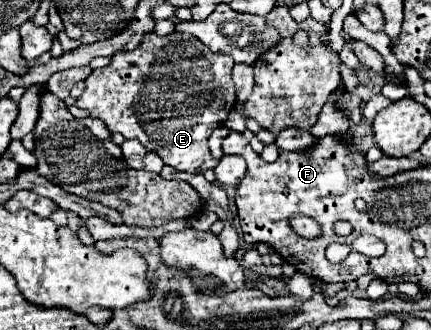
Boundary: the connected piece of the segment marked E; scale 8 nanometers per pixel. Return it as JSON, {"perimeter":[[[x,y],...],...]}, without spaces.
{"perimeter":[[[171,32],[167,36],[145,34],[141,44],[135,50],[119,50],[111,56],[111,64],[97,68],[85,80],[85,90],[77,98],[77,108],[89,110],[93,118],[99,118],[107,124],[111,132],[119,132],[125,138],[139,140],[149,152],[161,156],[167,166],[173,166],[181,172],[205,172],[217,166],[217,160],[211,156],[207,138],[211,132],[227,120],[227,114],[235,106],[235,88],[231,82],[233,58],[229,54],[211,52],[191,34]]]}

